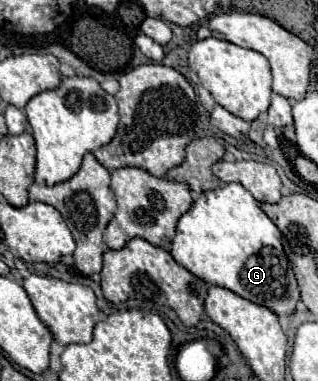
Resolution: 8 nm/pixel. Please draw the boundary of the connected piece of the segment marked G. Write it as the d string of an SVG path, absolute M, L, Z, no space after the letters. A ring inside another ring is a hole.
M230 182L218 190L200 194L200 198L194 200L192 208L180 216L170 254L180 266L190 270L194 276L202 278L204 282L228 288L228 290L236 292L238 296L242 296L250 302L262 304L262 306L274 310L278 316L282 316L282 314L290 314L294 310L296 302L300 300L300 292L298 292L296 278L288 264L280 238L282 238L280 230L262 212L260 202L254 200L254 196L242 184Z

